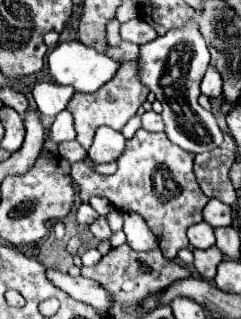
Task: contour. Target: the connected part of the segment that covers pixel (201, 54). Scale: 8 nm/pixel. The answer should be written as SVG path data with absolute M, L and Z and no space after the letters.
M188 21L184 27L170 29L166 35L140 47L140 81L156 93L156 99L164 105L162 119L166 123L166 135L172 143L190 153L204 153L220 147L222 131L214 115L198 105L200 81L210 63L210 53L204 37L198 33L198 25Z

